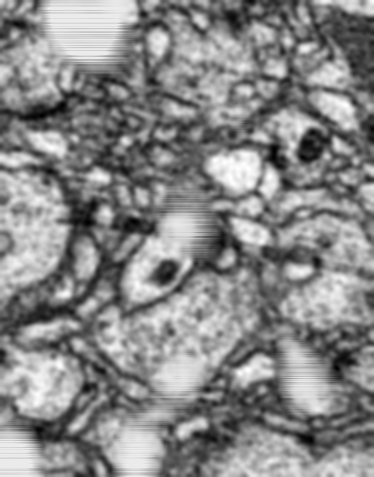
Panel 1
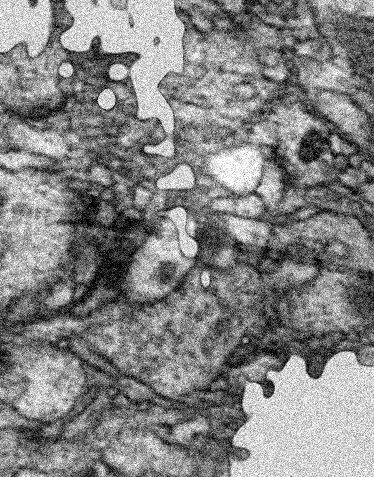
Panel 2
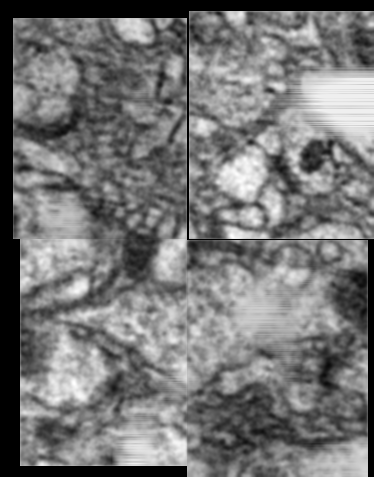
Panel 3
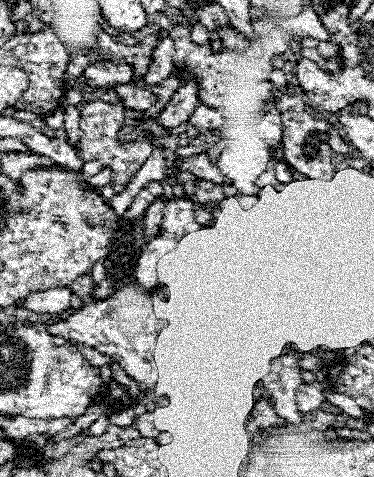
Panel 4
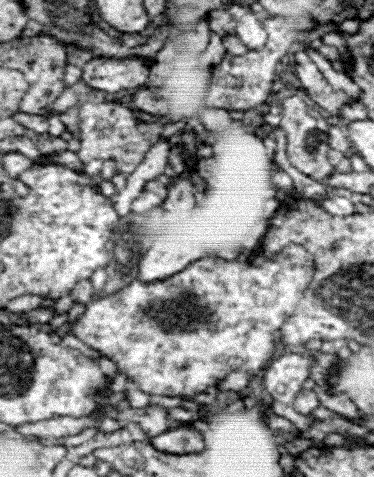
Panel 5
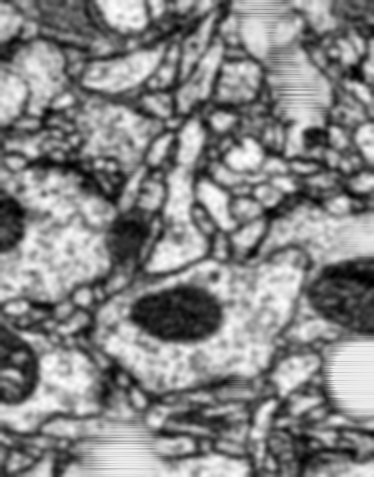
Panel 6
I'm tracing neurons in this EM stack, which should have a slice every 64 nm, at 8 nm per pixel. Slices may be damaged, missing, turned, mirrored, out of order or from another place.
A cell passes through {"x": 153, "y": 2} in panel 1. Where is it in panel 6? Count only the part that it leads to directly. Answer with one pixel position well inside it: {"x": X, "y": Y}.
{"x": 157, "y": 6}

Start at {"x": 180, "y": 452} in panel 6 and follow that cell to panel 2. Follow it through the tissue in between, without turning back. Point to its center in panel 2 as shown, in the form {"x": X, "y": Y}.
{"x": 184, "y": 434}

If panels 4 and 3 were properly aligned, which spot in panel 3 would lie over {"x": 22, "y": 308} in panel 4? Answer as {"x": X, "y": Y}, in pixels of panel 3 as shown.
{"x": 42, "y": 297}

